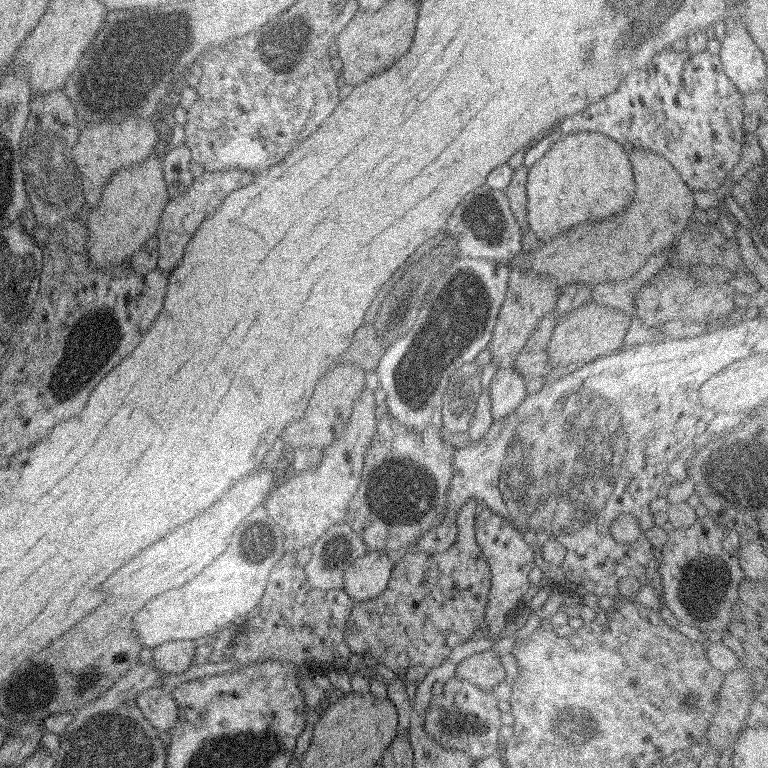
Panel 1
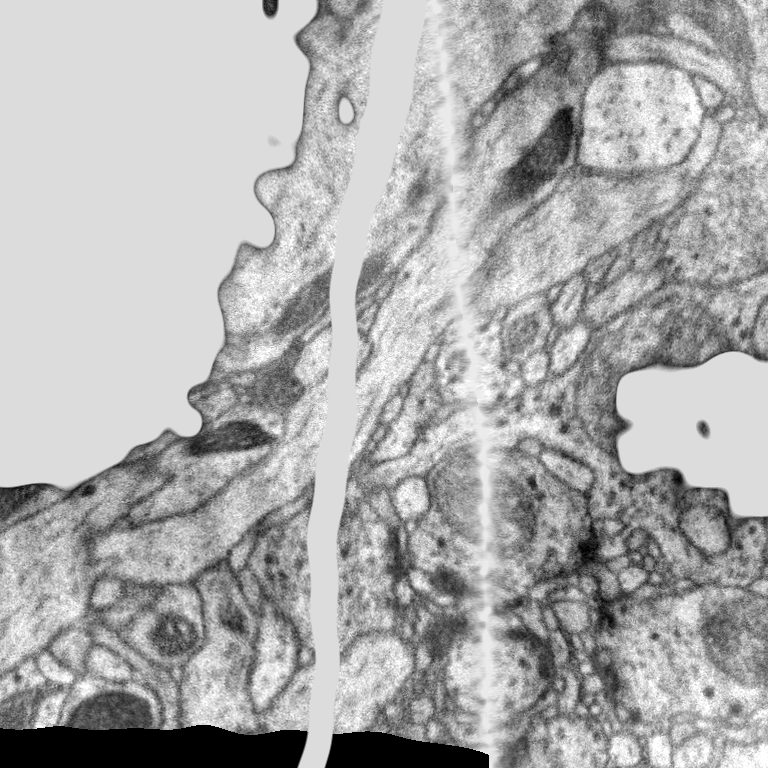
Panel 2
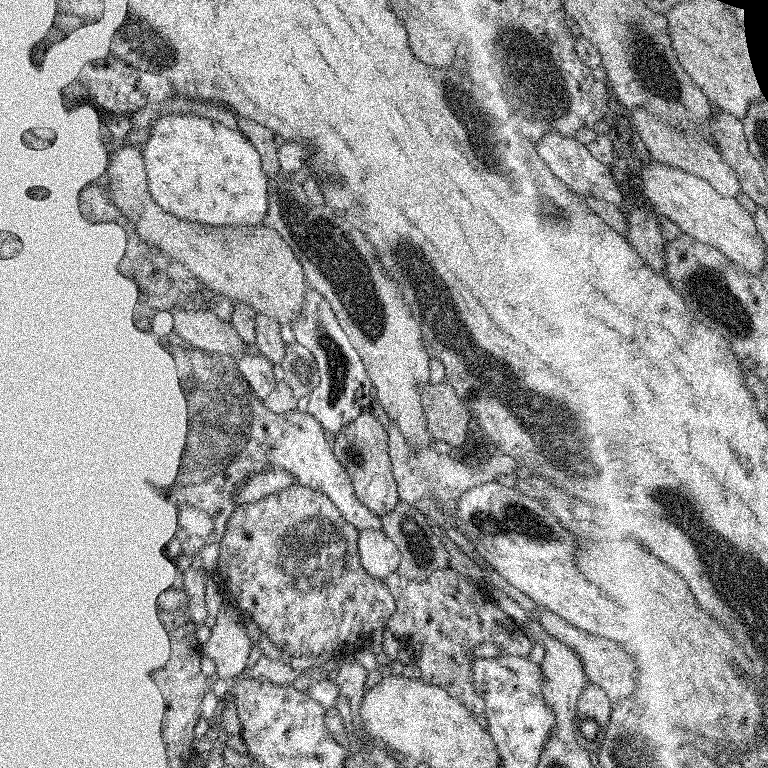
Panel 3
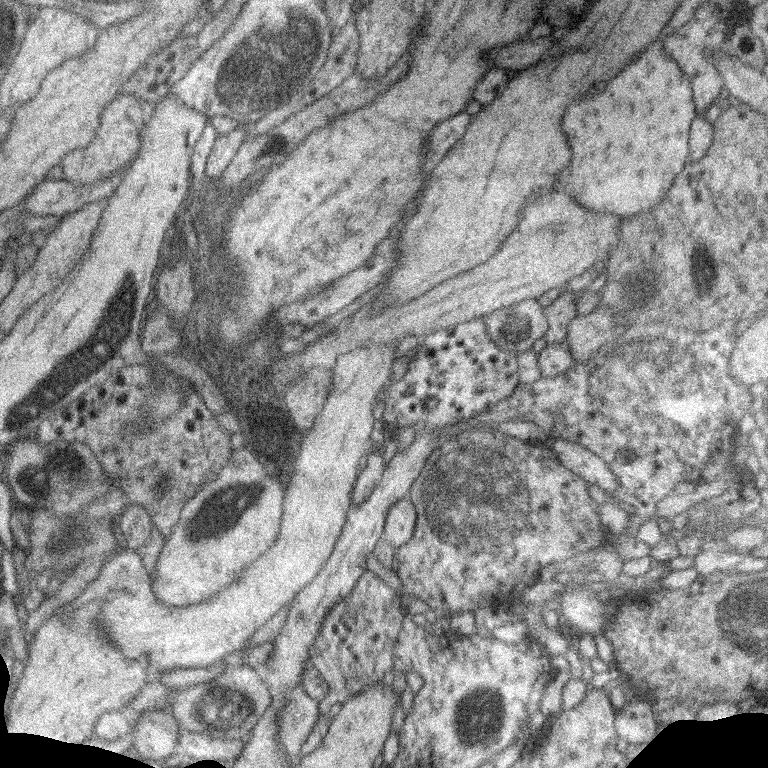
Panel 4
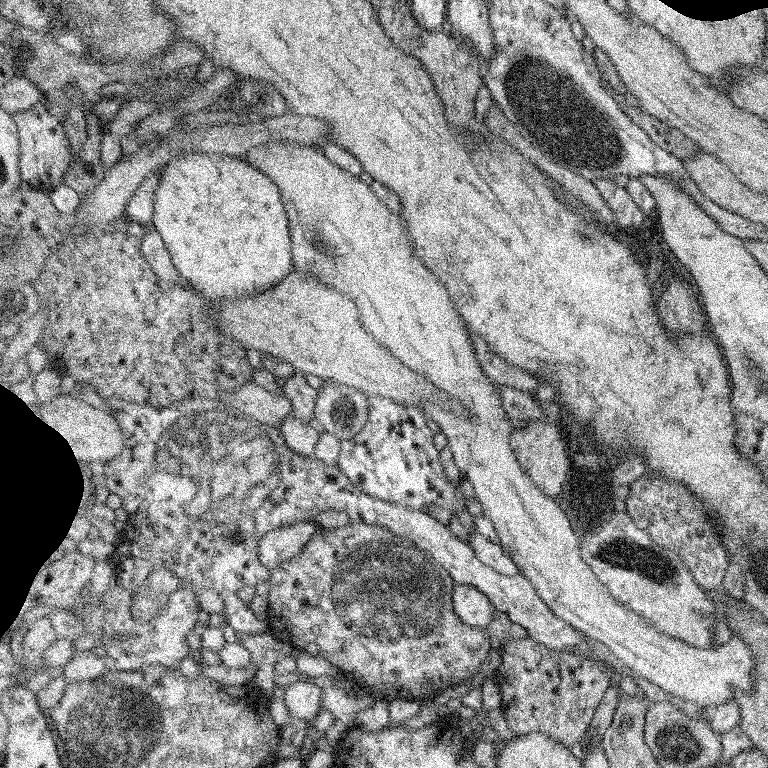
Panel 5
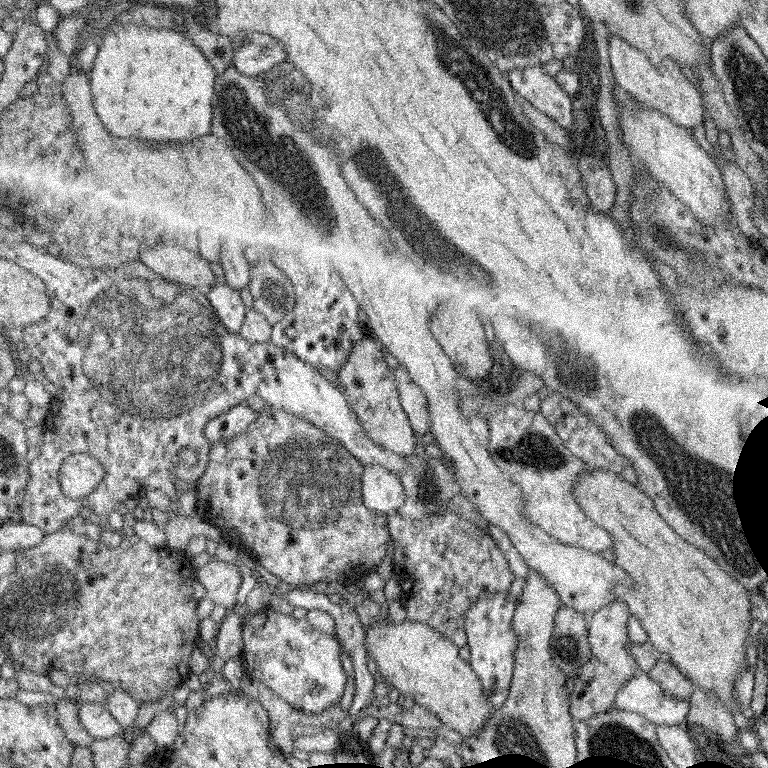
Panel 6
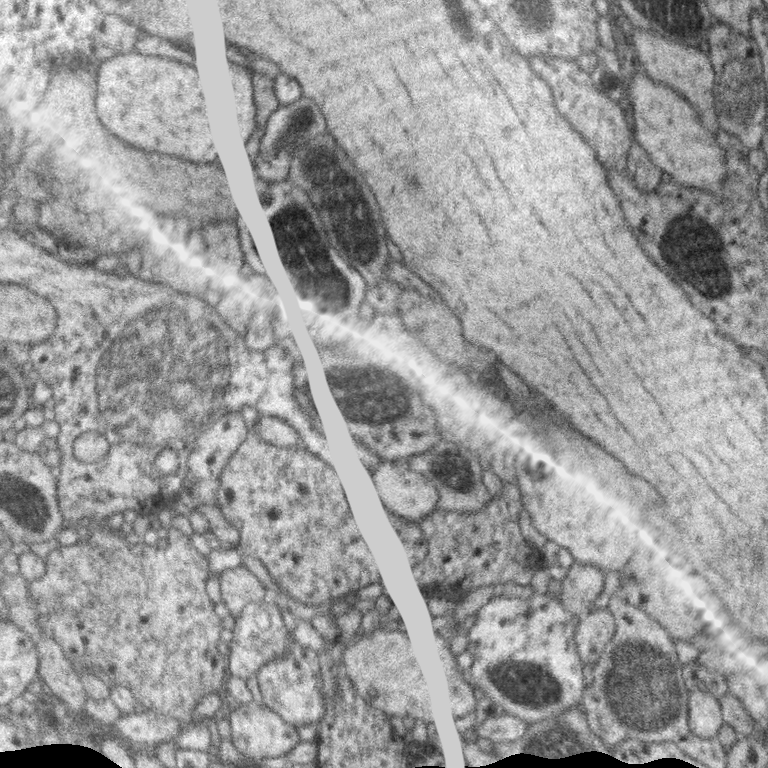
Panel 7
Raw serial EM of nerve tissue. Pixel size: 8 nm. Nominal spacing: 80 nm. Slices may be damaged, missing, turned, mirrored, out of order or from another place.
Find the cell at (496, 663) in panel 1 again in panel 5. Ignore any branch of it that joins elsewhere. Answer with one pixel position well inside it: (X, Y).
(304, 700)

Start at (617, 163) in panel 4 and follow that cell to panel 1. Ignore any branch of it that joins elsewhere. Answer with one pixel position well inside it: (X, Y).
(588, 172)

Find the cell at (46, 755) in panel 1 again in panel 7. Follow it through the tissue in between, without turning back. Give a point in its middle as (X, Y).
(707, 720)

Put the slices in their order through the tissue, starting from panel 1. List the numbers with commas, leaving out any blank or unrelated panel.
1, 7, 3, 6, 2, 5, 4

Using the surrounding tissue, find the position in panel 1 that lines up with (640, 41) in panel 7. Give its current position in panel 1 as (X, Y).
(142, 138)

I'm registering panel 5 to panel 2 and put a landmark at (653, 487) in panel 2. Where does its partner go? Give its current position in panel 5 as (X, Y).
(202, 554)

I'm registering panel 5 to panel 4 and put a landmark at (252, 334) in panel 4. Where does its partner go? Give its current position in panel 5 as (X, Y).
(591, 390)

